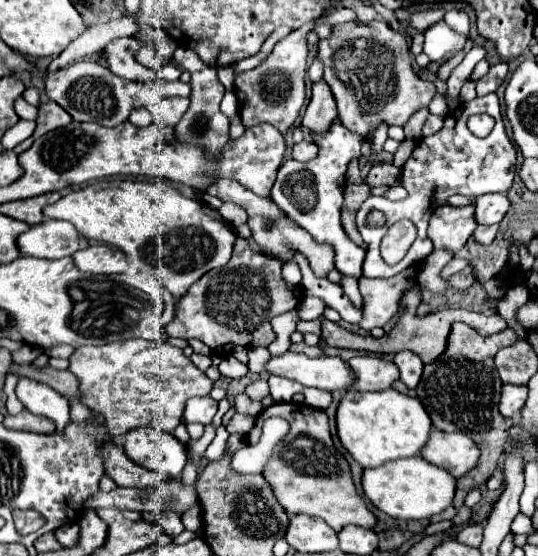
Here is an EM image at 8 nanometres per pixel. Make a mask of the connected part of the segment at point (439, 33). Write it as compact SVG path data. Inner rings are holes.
M444 21L432 25L424 35L426 35L424 53L432 61L438 61L442 57L454 57L456 53L462 51L466 43L466 37L458 37L458 33L454 33Z

